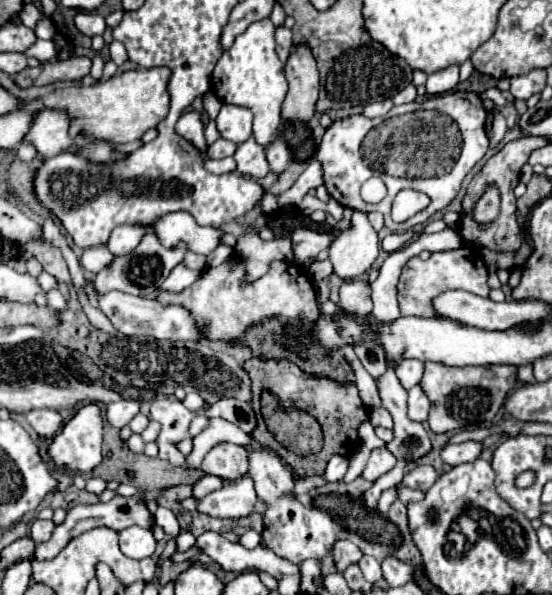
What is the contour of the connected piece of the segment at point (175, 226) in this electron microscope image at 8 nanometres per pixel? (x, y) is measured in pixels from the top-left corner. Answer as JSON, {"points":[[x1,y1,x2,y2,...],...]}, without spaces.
{"points":[[174,211,170,215,162,215,146,229,156,231,164,247,176,247,178,241,184,241,188,251,200,255,210,255,220,245,220,239,224,235,220,227,198,225,188,211]]}

